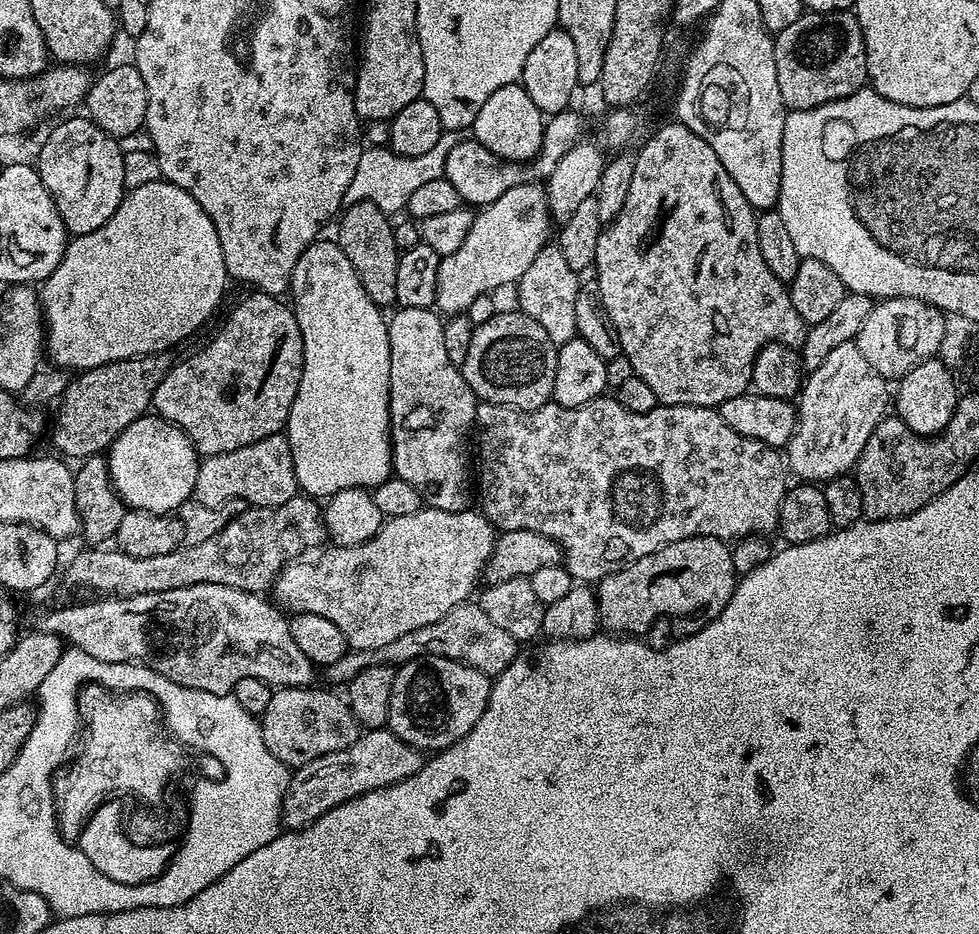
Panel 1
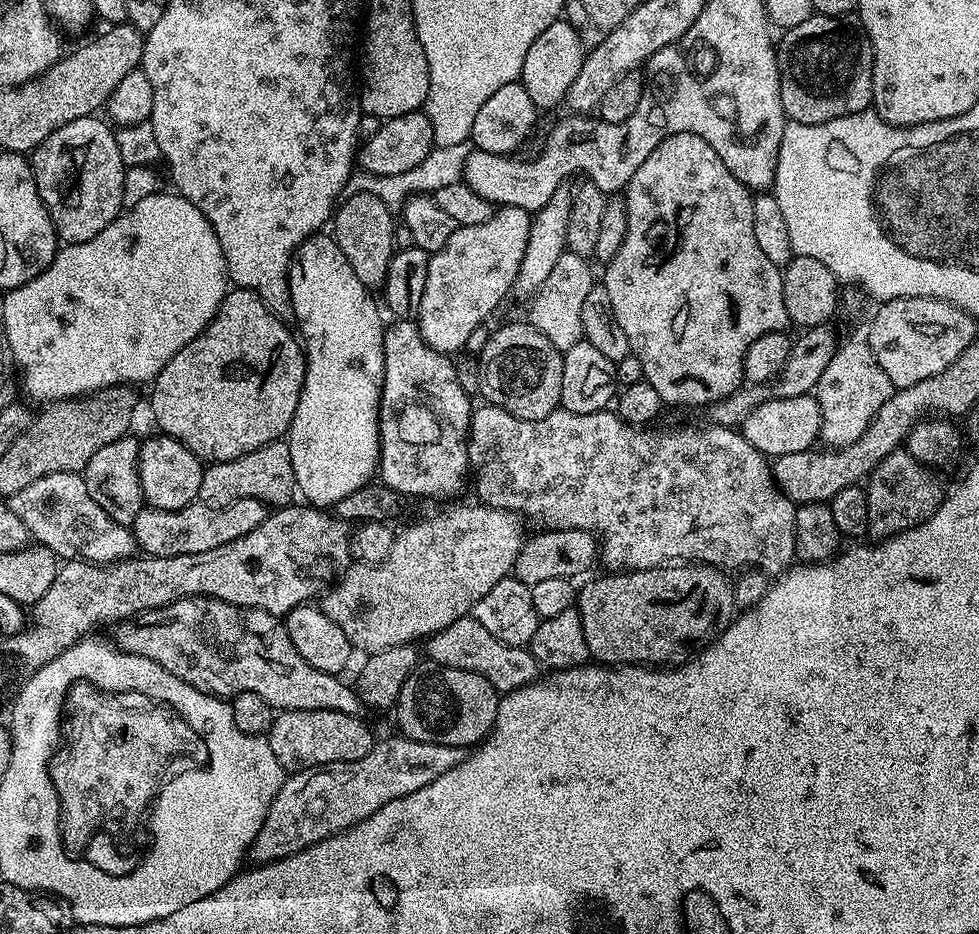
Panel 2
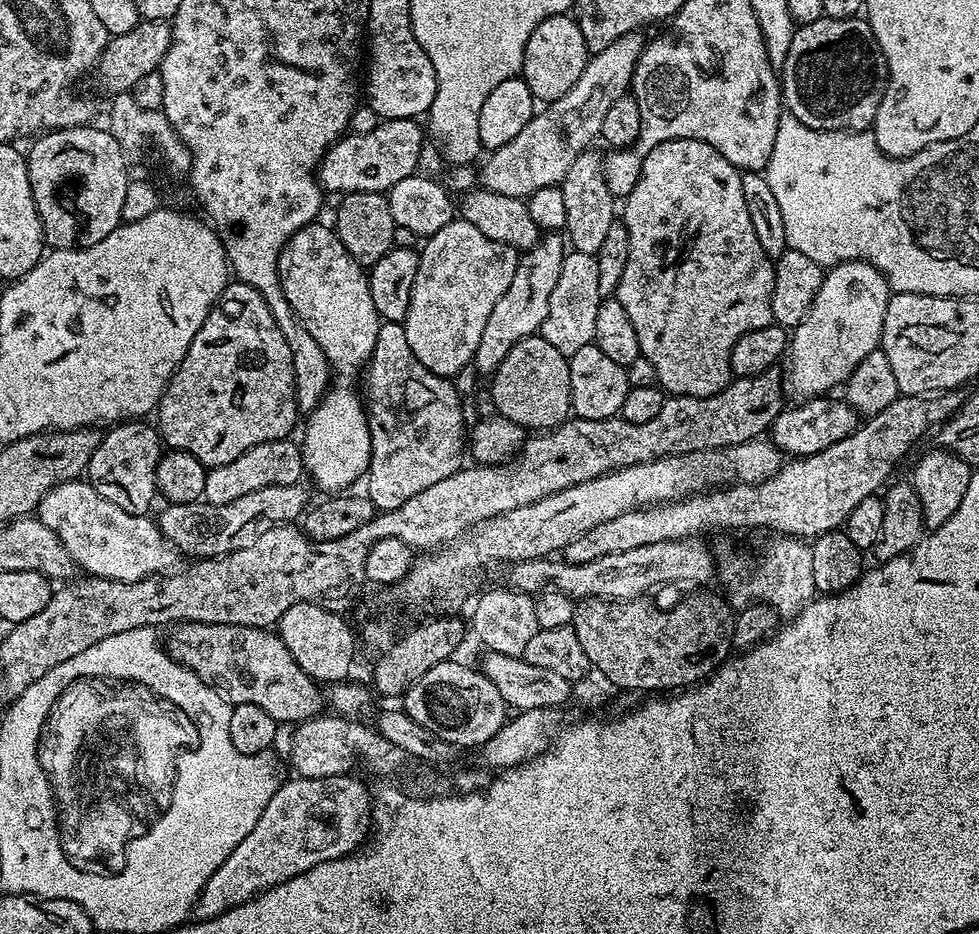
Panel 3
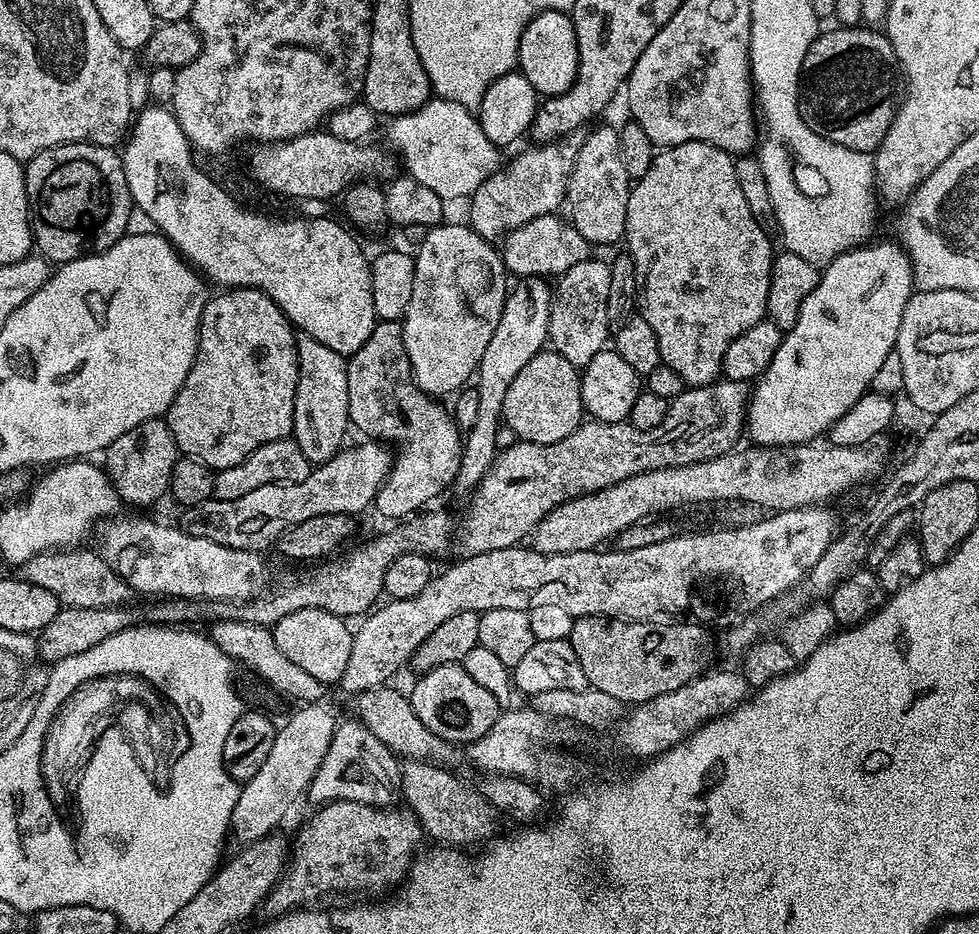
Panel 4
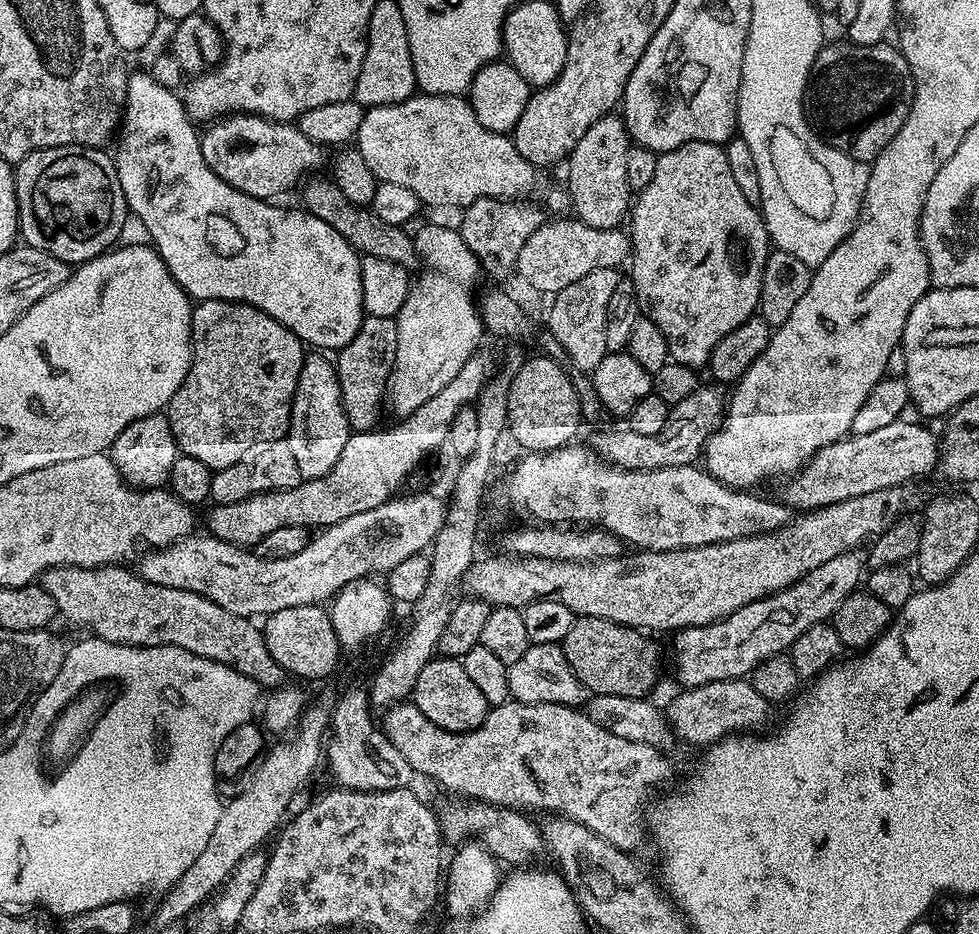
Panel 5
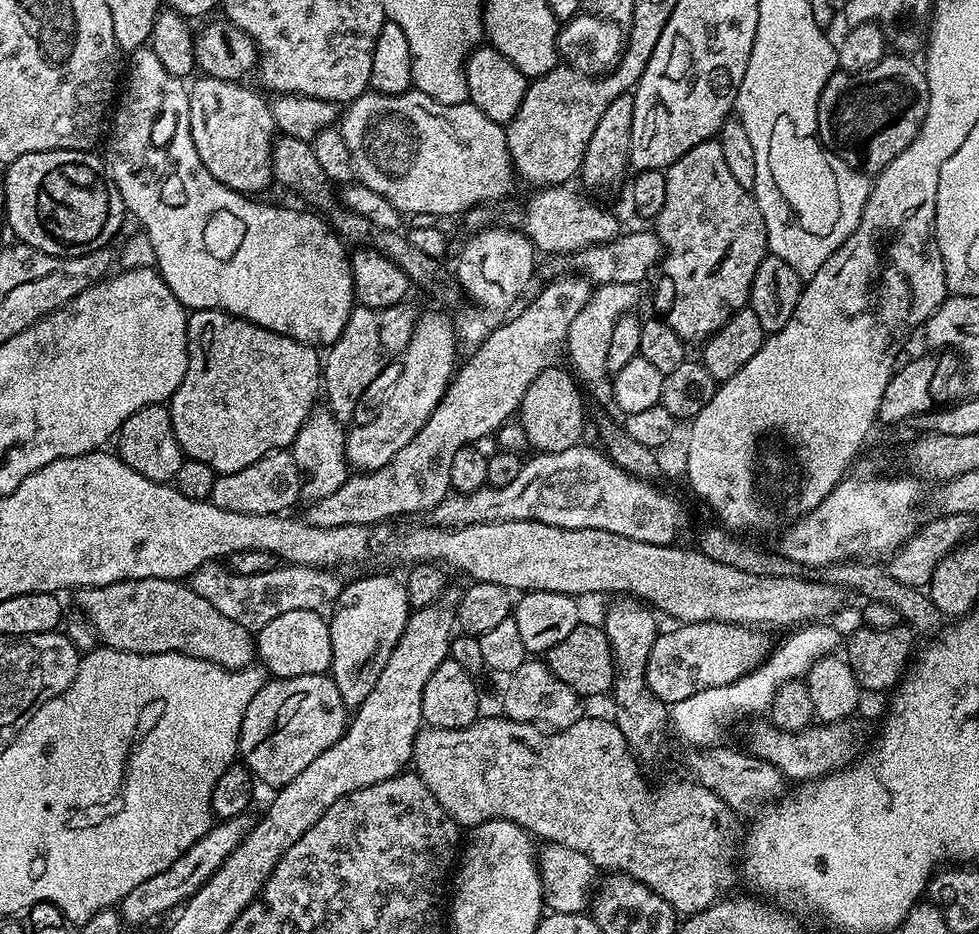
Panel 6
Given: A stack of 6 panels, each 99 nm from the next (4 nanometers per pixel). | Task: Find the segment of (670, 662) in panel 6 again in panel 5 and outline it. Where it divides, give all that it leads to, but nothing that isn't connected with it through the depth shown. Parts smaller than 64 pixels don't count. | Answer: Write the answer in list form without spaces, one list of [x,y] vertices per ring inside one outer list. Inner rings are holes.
[[[861,549],[843,552],[824,562],[796,584],[765,599],[740,607],[734,614],[706,627],[679,629],[674,635],[674,670],[685,689],[714,681],[743,679],[770,657],[791,649],[801,634],[816,624],[831,619],[841,602],[857,591],[866,570],[866,556]]]

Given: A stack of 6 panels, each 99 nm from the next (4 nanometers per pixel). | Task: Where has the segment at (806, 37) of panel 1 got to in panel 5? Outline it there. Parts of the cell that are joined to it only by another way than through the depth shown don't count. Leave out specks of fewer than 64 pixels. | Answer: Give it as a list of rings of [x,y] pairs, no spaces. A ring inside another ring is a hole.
[[[832,42],[825,43],[821,48],[818,58],[812,65],[810,65],[810,72],[812,72],[812,81],[806,84],[806,115],[816,133],[825,144],[831,148],[841,148],[842,151],[853,156],[856,160],[871,162],[876,159],[876,155],[886,147],[894,138],[894,134],[898,134],[898,130],[902,130],[902,126],[908,117],[908,109],[912,102],[912,95],[916,92],[916,86],[912,79],[912,71],[908,69],[908,63],[903,54],[901,54],[899,47],[888,45],[888,42],[881,42],[872,44],[868,48],[863,48],[861,44],[854,44],[851,42],[843,42],[844,44],[832,44]]]

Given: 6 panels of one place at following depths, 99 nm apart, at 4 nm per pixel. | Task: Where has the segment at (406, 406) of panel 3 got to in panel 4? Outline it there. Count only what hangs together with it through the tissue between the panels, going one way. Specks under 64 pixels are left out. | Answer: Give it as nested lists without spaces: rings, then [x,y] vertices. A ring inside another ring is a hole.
[[[371,333],[359,350],[347,357],[348,419],[353,429],[368,435],[365,437],[398,446],[392,468],[374,501],[375,511],[396,522],[417,513],[446,486],[455,483],[463,443],[449,409],[440,405],[443,403],[439,399],[425,396],[412,381],[408,358],[402,358],[402,353],[396,352],[398,358],[382,362],[378,338],[380,334]]]

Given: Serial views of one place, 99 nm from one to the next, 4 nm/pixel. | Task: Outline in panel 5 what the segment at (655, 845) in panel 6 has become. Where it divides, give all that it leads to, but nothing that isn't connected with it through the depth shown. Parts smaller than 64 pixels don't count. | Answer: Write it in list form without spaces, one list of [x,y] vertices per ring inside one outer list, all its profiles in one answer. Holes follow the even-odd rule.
[[[401,702],[392,705],[383,713],[384,724],[382,720],[382,732],[386,737],[387,743],[394,749],[398,750],[400,760],[405,765],[409,764],[416,772],[421,772],[424,776],[429,776],[432,780],[437,780],[442,787],[448,792],[453,792],[456,798],[463,798],[465,801],[480,801],[484,804],[492,804],[494,807],[510,808],[519,810],[529,810],[533,808],[536,812],[544,812],[543,814],[555,814],[557,817],[564,817],[572,820],[574,823],[581,824],[583,827],[593,831],[594,834],[600,835],[608,843],[612,843],[614,847],[618,847],[623,852],[629,854],[635,853],[635,848],[643,842],[644,836],[646,840],[646,814],[644,818],[644,799],[648,796],[651,788],[656,788],[659,784],[664,784],[672,776],[672,764],[664,757],[665,753],[659,748],[643,744],[642,742],[630,742],[626,738],[618,738],[618,734],[614,734],[610,730],[606,730],[602,726],[598,726],[596,722],[590,719],[579,707],[569,706],[566,704],[517,704],[515,702],[507,702],[502,705],[493,707],[489,711],[488,717],[484,720],[484,724],[480,728],[475,728],[469,732],[451,732],[450,730],[442,730],[438,726],[434,726],[434,722],[430,722],[430,718],[426,718],[426,714],[422,714],[422,710],[418,710],[418,706],[414,702]]]

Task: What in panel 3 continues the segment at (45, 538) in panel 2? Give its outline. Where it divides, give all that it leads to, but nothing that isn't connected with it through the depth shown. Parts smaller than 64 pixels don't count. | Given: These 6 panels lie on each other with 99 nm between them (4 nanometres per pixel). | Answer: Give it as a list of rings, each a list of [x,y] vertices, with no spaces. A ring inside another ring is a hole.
[[[79,479],[62,481],[61,484],[54,485],[48,492],[40,497],[38,505],[38,520],[54,532],[61,540],[62,546],[70,554],[70,558],[76,563],[77,569],[86,571],[92,578],[102,580],[121,580],[122,582],[138,582],[148,576],[158,576],[167,573],[177,567],[176,559],[178,553],[151,519],[146,520],[136,512],[127,512],[114,502],[102,498],[92,489],[91,484],[81,482]]]

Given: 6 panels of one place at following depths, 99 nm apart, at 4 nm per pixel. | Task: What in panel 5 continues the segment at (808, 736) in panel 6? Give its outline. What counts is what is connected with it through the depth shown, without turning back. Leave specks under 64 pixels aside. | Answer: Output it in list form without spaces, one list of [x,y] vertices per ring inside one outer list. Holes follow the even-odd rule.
[[[747,679],[714,681],[696,688],[683,689],[666,708],[666,717],[673,733],[690,744],[708,746],[725,736],[754,730],[768,716],[769,701],[754,690]]]

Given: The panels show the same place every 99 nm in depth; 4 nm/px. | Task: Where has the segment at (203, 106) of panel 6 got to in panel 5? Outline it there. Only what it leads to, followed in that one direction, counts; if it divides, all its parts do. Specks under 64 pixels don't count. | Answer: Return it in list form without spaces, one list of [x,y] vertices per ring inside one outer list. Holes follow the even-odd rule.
[[[233,114],[205,128],[208,129],[205,132],[203,129],[200,136],[200,149],[210,170],[239,192],[259,200],[271,201],[279,192],[290,191],[296,183],[299,185],[305,178],[319,173],[316,171],[324,164],[325,149],[310,142],[310,138],[306,138],[306,134],[302,134],[292,122],[267,120],[265,116]]]

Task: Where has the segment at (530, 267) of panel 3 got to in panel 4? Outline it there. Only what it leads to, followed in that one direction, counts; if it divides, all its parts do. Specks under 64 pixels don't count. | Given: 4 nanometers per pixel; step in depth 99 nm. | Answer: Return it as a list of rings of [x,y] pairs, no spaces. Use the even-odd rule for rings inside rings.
[[[529,276],[519,281],[520,285],[509,291],[504,309],[500,315],[498,326],[490,338],[490,346],[486,346],[486,354],[482,354],[480,367],[476,369],[474,387],[478,392],[479,409],[471,417],[472,429],[463,437],[460,465],[454,483],[454,491],[467,497],[475,492],[482,478],[488,472],[493,460],[498,455],[494,434],[502,425],[506,390],[510,390],[510,382],[514,382],[514,374],[530,362],[549,343],[548,323],[552,313],[553,289],[547,279]]]

